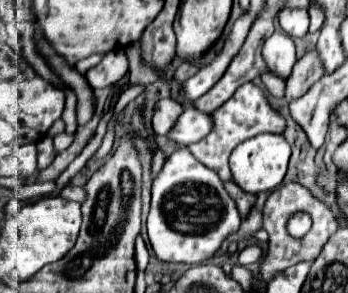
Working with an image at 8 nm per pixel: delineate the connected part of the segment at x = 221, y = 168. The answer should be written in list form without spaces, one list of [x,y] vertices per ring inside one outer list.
[[[243,84],[219,110],[213,112],[213,130],[211,134],[207,134],[207,138],[203,138],[201,142],[195,142],[189,146],[191,154],[205,164],[207,168],[215,170],[219,174],[219,178],[223,182],[231,180],[231,170],[229,170],[229,154],[233,152],[235,146],[239,146],[243,140],[263,134],[263,132],[283,132],[285,128],[285,118],[281,114],[277,114],[265,98],[265,90],[261,90],[255,84]]]

